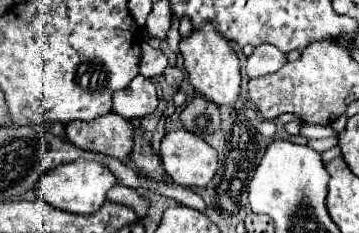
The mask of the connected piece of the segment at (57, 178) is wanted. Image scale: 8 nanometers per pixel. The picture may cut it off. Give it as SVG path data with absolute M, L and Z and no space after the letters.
M74 159L74 161L58 165L58 169L50 169L50 173L42 175L42 181L38 183L36 191L46 203L50 203L56 209L62 209L68 213L78 213L78 215L88 215L102 207L102 203L106 201L106 193L110 187L114 187L114 183L116 183L114 175L100 163L88 161L88 159Z

